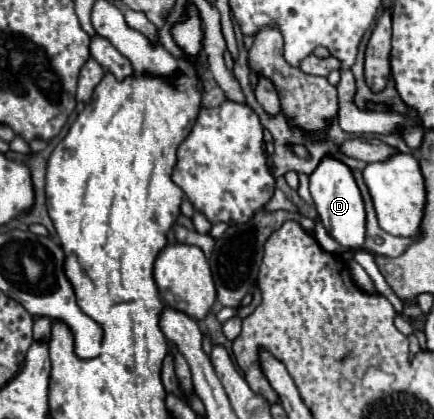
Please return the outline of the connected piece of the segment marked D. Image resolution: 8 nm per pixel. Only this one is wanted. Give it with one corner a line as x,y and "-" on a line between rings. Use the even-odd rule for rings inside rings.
324,158
320,166
310,176
310,194
314,198
314,206
318,210
318,218
328,230
328,234
344,248
364,248
364,232
366,232
366,214
360,190
354,182
350,168
334,158

